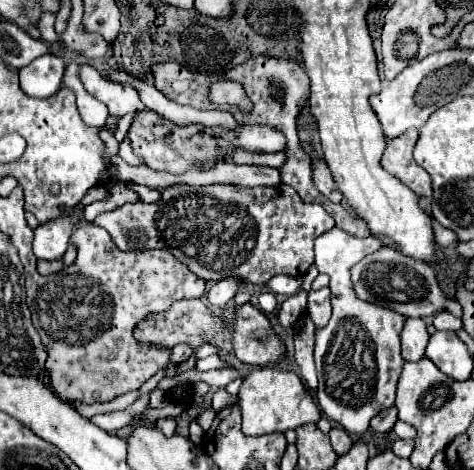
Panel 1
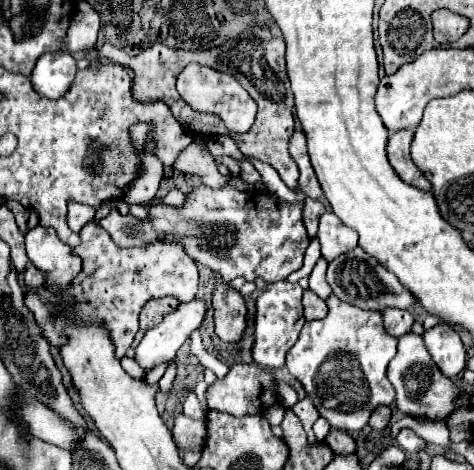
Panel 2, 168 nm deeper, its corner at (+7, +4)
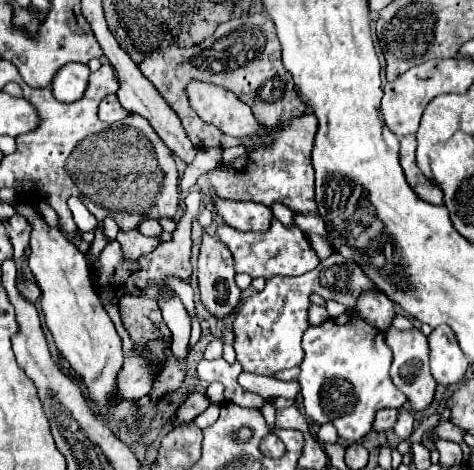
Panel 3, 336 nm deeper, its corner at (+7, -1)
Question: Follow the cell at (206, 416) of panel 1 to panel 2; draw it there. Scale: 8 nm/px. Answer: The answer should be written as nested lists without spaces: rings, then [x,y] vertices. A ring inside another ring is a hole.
[[[184,414],[174,418],[172,438],[180,452],[200,452],[206,440],[206,424],[202,420],[192,420]]]

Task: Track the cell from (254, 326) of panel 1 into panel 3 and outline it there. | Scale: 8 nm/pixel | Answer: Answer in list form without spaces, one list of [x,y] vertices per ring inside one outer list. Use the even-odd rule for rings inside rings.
[[[204,235],[198,257],[198,283],[202,303],[216,319],[228,317],[240,301],[240,289],[234,275],[232,253],[214,237]]]

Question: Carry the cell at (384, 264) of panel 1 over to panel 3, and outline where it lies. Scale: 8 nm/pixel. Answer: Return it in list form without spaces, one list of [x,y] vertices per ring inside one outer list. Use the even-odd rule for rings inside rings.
[[[334,251],[326,261],[322,261],[314,271],[304,273],[300,277],[272,277],[266,281],[262,293],[254,293],[238,311],[234,321],[234,349],[236,359],[244,371],[254,375],[276,375],[288,367],[296,367],[304,351],[300,347],[302,333],[309,327],[306,319],[308,295],[318,293],[324,299],[334,299],[342,303],[348,311],[352,311],[358,303],[358,297],[364,291],[378,291],[376,285],[364,275],[360,265],[344,259],[338,251]]]

